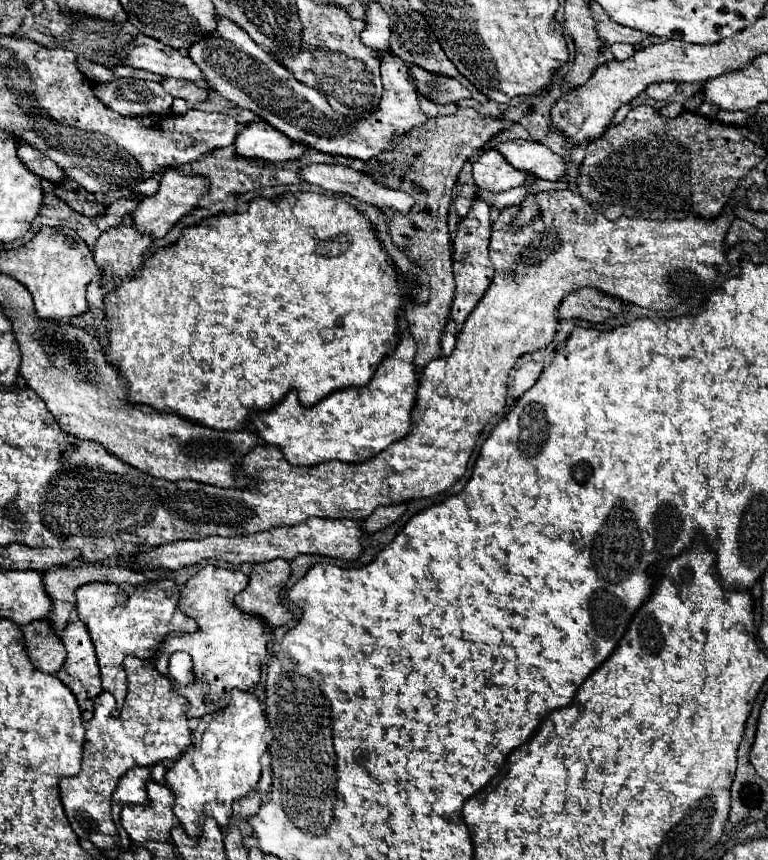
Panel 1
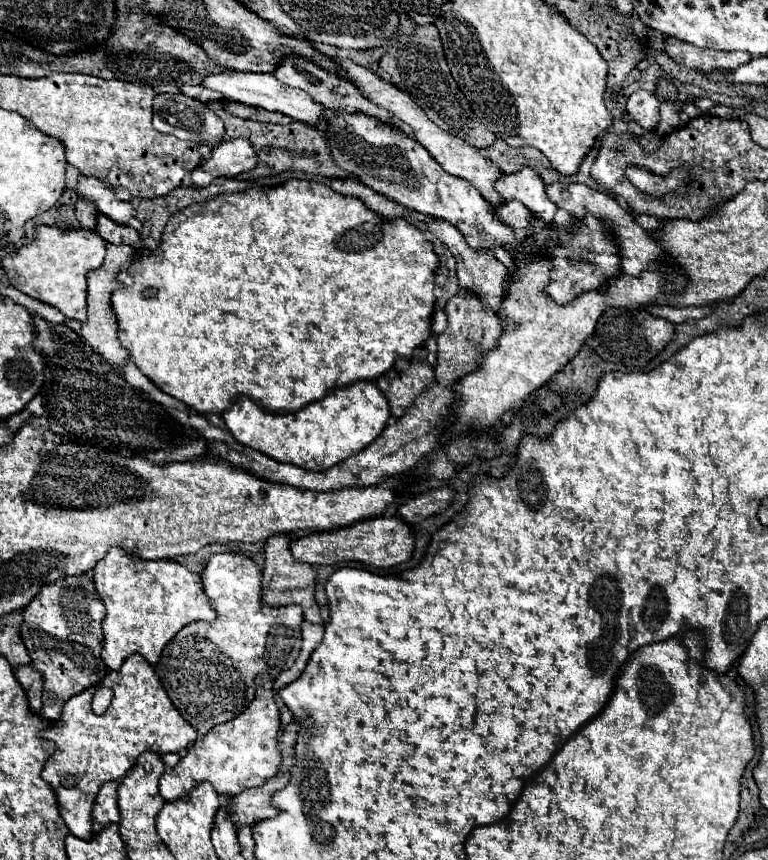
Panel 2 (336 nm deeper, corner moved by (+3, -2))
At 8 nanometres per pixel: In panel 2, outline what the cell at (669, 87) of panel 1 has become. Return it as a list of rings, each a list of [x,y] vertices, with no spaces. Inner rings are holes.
[[[637,90],[627,98],[627,112],[637,124],[651,130],[659,122],[659,104],[661,102],[653,92]]]

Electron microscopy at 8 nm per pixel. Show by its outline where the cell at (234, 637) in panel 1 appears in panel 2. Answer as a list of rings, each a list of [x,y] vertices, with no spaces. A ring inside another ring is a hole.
[[[211,556],[201,580],[217,618],[211,624],[193,622],[179,630],[163,648],[155,672],[181,716],[197,732],[207,734],[213,726],[229,722],[251,704],[257,674],[267,672],[277,678],[293,666],[301,650],[303,612],[299,606],[273,608],[263,604],[261,568],[247,556]]]

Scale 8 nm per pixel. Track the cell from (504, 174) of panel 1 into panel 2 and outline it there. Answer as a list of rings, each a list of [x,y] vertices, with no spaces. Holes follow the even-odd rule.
[[[523,168],[515,174],[503,174],[495,182],[495,190],[501,194],[503,200],[519,200],[529,210],[545,218],[545,222],[553,222],[557,206],[547,198],[545,182],[535,170]]]

